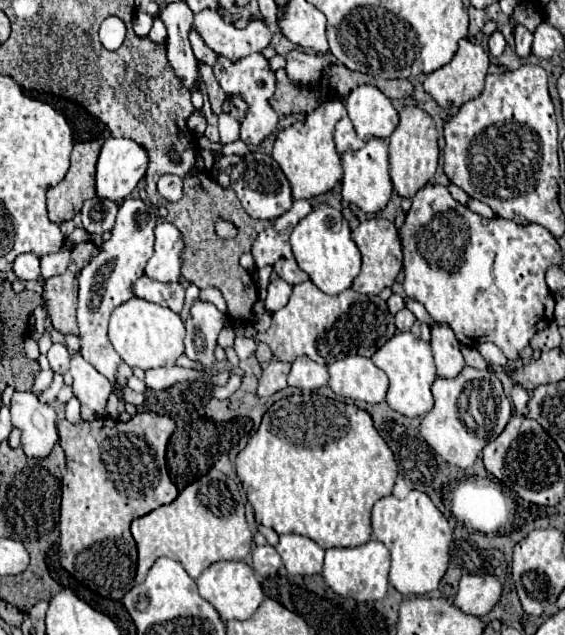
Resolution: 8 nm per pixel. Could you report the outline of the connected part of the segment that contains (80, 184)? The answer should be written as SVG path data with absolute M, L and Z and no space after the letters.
M101 141L77 143L71 153L71 167L65 179L47 191L47 211L53 223L71 221L83 201L95 197L95 163Z

